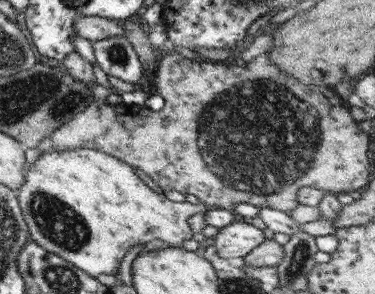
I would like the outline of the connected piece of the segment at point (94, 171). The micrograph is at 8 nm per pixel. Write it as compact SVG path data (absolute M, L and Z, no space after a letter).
M94 148L63 149L62 151L55 149L54 151L41 153L35 162L29 168L26 168L24 183L18 190L16 197L27 223L30 239L47 250L47 252L60 256L63 260L67 260L67 262L74 264L77 268L84 270L87 274L94 277L99 276L99 274L117 274L125 253L136 245L140 244L143 246L143 244L145 245L153 240L162 240L167 242L169 247L183 247L185 241L193 238L193 232L191 232L187 220L193 214L207 212L210 208L210 206L201 202L199 204L191 204L187 201L174 202L173 200L169 200L163 193L157 193L149 188L147 184L143 183L143 180L135 173L135 169L130 164Z

